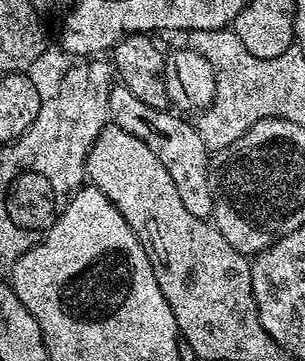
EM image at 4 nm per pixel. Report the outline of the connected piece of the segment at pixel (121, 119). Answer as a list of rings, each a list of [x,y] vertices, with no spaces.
[[[122,84],[112,85],[109,92],[110,121],[120,126],[129,136],[137,136],[161,160],[165,172],[169,172],[173,185],[185,203],[185,209],[193,212],[193,216],[210,219],[212,217],[213,196],[211,195],[211,158],[205,143],[201,140],[196,127],[186,122],[186,117],[172,112],[170,109],[158,110],[149,108],[142,100],[137,100],[129,88]]]

